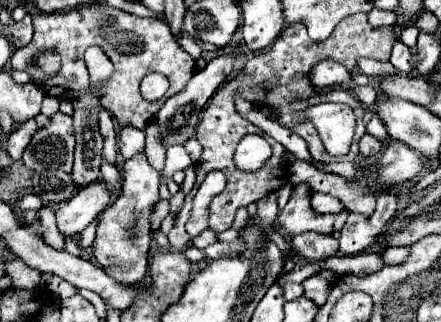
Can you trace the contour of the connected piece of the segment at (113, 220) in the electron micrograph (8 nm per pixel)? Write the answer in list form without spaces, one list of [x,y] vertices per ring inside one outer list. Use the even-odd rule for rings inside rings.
[[[138,153],[136,157],[132,157],[124,163],[120,195],[100,215],[98,233],[96,233],[92,251],[94,251],[98,265],[104,267],[104,271],[120,283],[138,285],[148,273],[148,251],[150,251],[150,243],[152,243],[150,215],[152,215],[156,203],[160,201],[158,189],[160,189],[158,171],[152,169],[152,165],[148,163],[144,153]]]

